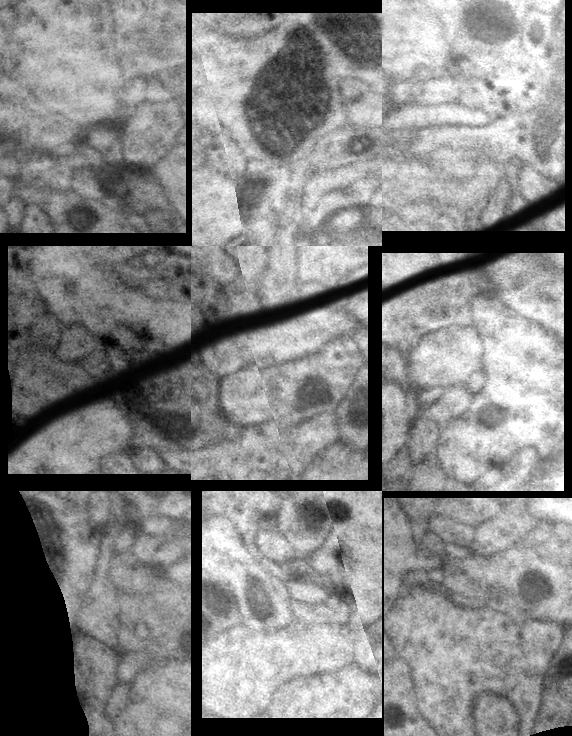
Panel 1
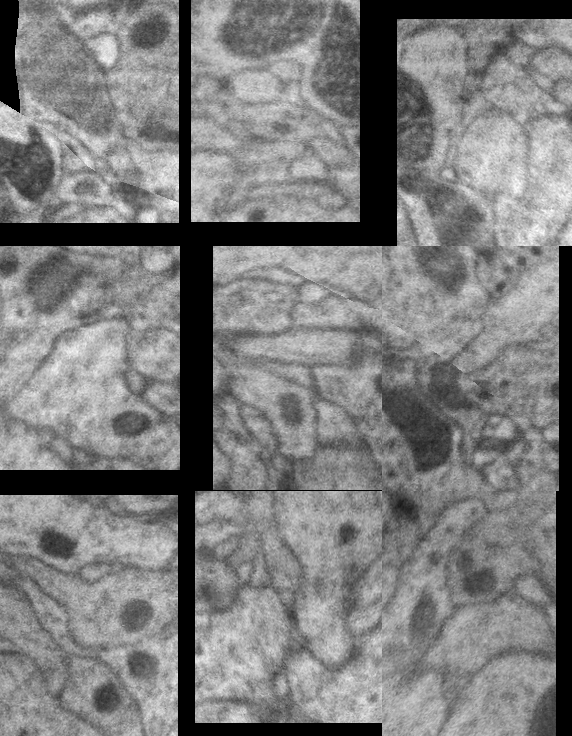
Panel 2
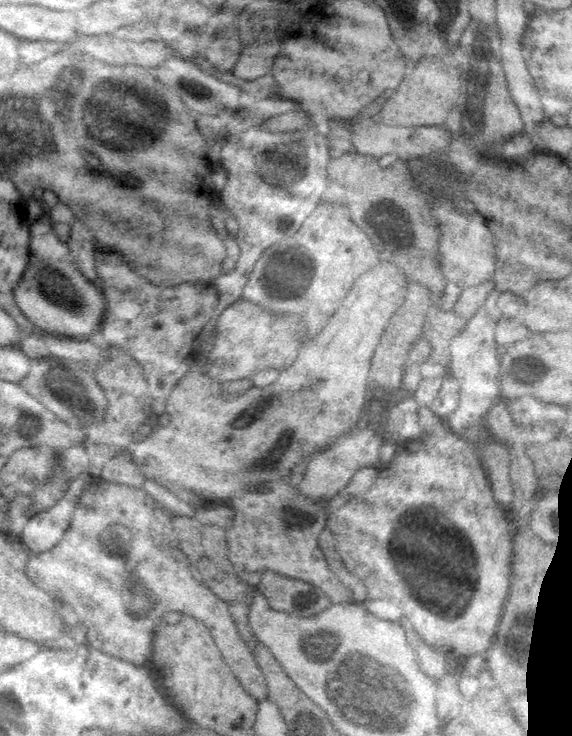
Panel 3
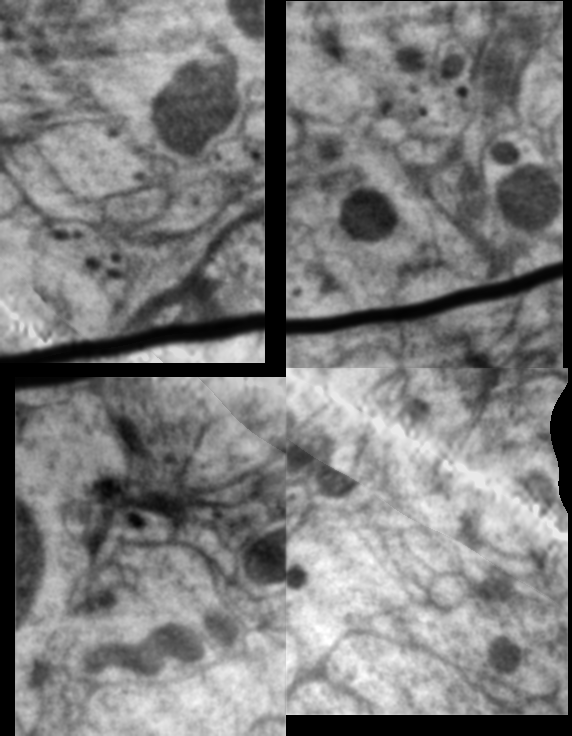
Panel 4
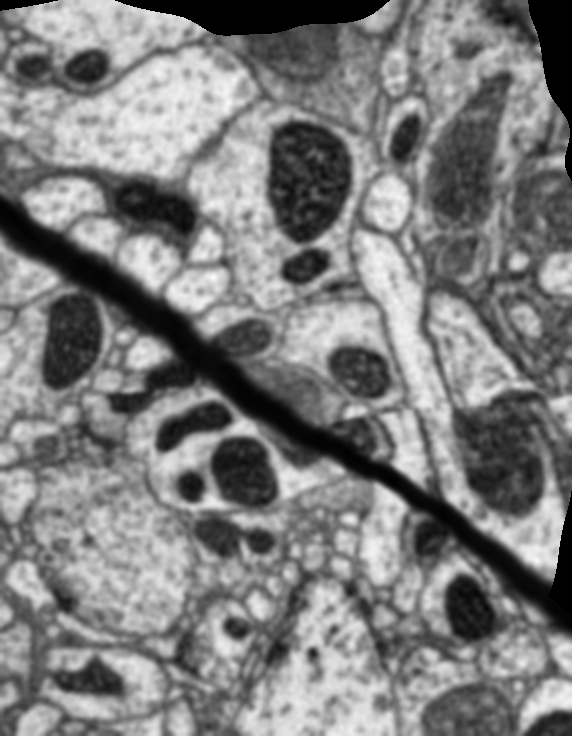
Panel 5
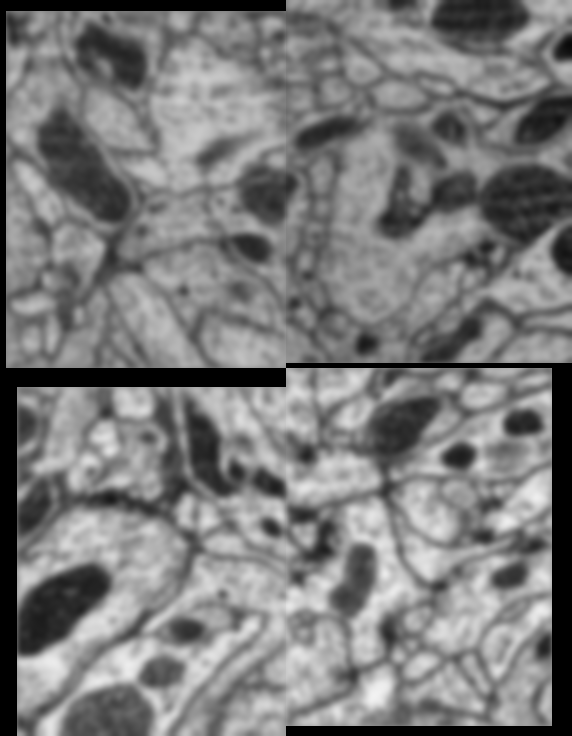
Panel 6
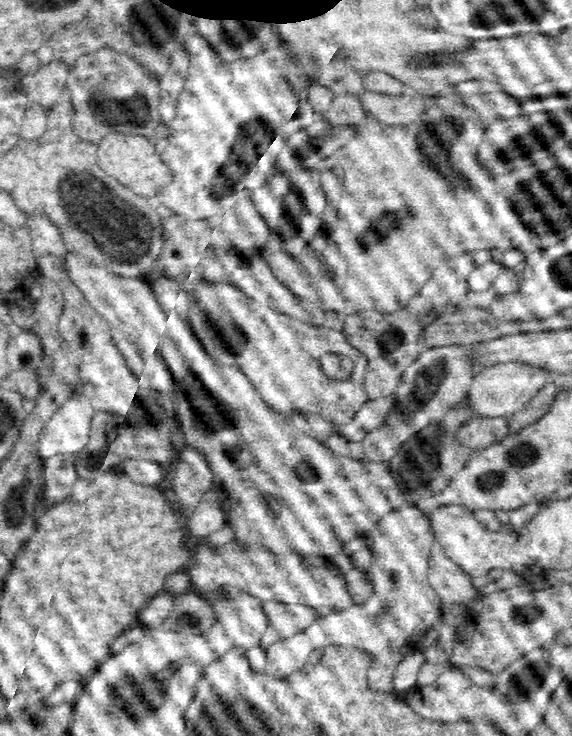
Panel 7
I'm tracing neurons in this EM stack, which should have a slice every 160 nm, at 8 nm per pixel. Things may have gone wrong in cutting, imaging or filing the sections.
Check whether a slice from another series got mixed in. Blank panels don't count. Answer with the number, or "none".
5

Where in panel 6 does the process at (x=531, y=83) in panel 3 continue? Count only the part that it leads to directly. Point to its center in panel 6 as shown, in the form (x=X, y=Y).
(x=12, y=71)

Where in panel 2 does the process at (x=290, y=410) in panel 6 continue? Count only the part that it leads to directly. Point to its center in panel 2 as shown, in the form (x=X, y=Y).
(x=423, y=307)

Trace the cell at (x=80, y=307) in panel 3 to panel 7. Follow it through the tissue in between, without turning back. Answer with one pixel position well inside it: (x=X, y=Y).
(x=440, y=378)

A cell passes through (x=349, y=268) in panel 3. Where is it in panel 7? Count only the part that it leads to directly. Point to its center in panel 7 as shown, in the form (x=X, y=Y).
(x=244, y=268)

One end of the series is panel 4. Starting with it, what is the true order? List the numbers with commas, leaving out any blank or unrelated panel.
4, 1, 2, 7, 6, 3

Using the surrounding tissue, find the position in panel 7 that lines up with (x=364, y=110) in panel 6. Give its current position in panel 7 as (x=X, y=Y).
(x=375, y=111)

